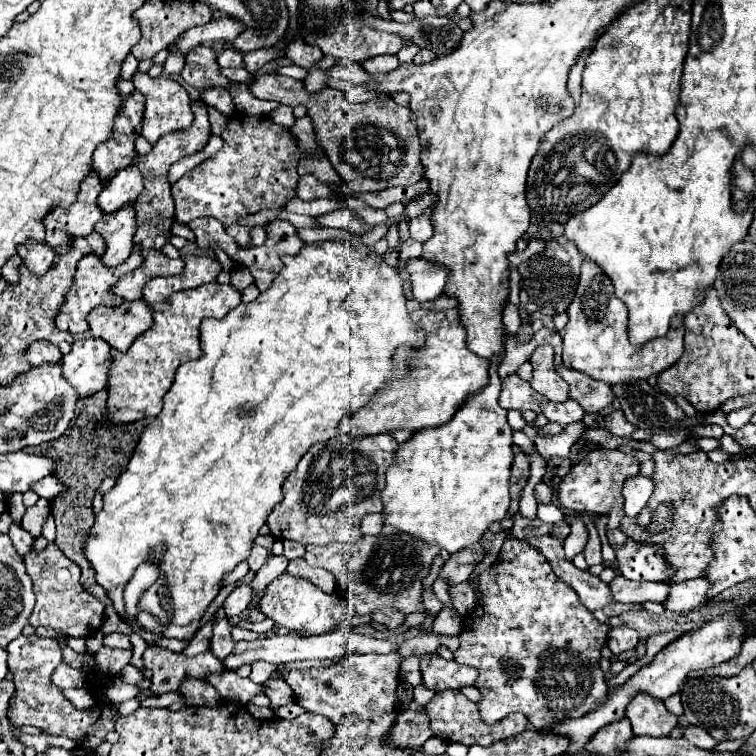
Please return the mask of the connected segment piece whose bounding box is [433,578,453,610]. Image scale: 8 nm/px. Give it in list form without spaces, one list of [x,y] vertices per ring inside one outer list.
[[[437,578],[435,584],[433,584],[433,592],[435,592],[435,596],[439,598],[439,602],[441,602],[445,608],[451,608],[451,610],[453,610],[453,606],[451,606],[451,596],[449,596],[449,584],[447,584],[445,580]]]

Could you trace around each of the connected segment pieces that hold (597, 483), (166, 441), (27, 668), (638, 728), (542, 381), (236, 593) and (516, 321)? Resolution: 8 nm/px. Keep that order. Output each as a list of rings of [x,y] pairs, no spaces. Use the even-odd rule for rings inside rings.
[[[593,450],[582,461],[572,465],[565,478],[561,478],[557,490],[559,504],[575,512],[609,514],[613,506],[623,506],[623,482],[635,474],[639,474],[635,456],[623,454],[619,450]]]
[[[315,242],[315,244],[305,244],[299,254],[295,256],[285,256],[283,258],[285,268],[281,274],[275,278],[273,286],[265,292],[255,302],[241,304],[237,306],[231,314],[225,318],[205,318],[201,324],[201,348],[203,356],[197,360],[189,360],[179,366],[175,374],[175,382],[169,388],[169,392],[163,396],[163,410],[155,420],[145,428],[131,462],[127,464],[127,470],[119,474],[117,484],[103,496],[103,512],[95,516],[95,526],[91,528],[91,536],[85,542],[85,556],[91,562],[91,566],[97,572],[97,582],[107,590],[109,598],[115,604],[115,610],[119,616],[123,616],[133,630],[137,630],[147,642],[157,640],[157,638],[179,638],[179,640],[191,640],[195,638],[197,628],[201,626],[201,618],[205,616],[207,608],[215,600],[215,596],[221,590],[221,580],[233,568],[247,560],[247,552],[253,548],[253,540],[259,534],[261,526],[265,524],[267,516],[275,508],[275,504],[281,502],[281,486],[285,478],[291,474],[291,470],[297,468],[303,452],[309,450],[315,442],[329,440],[331,436],[339,434],[339,424],[345,420],[349,414],[357,412],[359,408],[365,408],[377,392],[389,382],[397,380],[399,376],[407,374],[407,366],[395,358],[397,348],[409,346],[409,348],[421,348],[425,334],[415,328],[407,308],[405,308],[405,296],[403,296],[403,282],[397,274],[395,268],[391,268],[381,256],[369,254],[367,246],[351,246],[347,242]],[[143,562],[153,562],[159,566],[159,580],[145,592],[143,600],[139,602],[139,610],[145,608],[151,614],[155,614],[163,626],[161,634],[153,634],[139,626],[137,618],[125,616],[125,602],[123,602],[123,590],[131,576],[135,574],[135,568],[141,566]]]
[[[19,636],[7,646],[7,652],[9,652],[9,672],[15,676],[13,678],[15,698],[11,700],[7,712],[11,724],[15,726],[31,724],[41,728],[43,732],[55,736],[67,736],[83,750],[93,750],[101,742],[105,742],[105,736],[113,730],[119,714],[117,714],[117,706],[103,698],[101,692],[105,690],[105,686],[101,678],[93,688],[93,694],[97,696],[97,704],[87,710],[79,710],[63,696],[59,688],[55,688],[55,684],[51,684],[51,674],[61,664],[61,646],[57,638]]]
[[[637,694],[631,700],[627,706],[627,718],[631,720],[635,736],[669,736],[679,724],[679,718],[673,716],[661,700],[655,700],[647,694]]]
[[[545,344],[539,346],[533,356],[533,378],[531,378],[531,388],[543,394],[547,400],[553,402],[563,402],[569,398],[569,386],[567,382],[557,374],[555,364],[553,364],[553,346]]]
[[[249,582],[249,584],[239,584],[239,586],[229,594],[229,598],[227,598],[225,604],[223,604],[223,608],[225,608],[225,612],[227,612],[227,618],[241,614],[241,612],[249,606],[251,598],[253,598],[251,582]]]
[[[507,300],[505,308],[503,308],[503,324],[505,324],[505,330],[509,334],[515,334],[519,328],[521,328],[521,318],[519,318],[519,310],[517,306],[511,306],[511,302]]]

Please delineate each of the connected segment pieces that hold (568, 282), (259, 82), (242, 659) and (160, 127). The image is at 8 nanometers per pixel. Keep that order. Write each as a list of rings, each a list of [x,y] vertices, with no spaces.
[[[555,236],[545,244],[545,250],[533,254],[531,260],[517,266],[521,274],[521,306],[527,312],[541,312],[541,314],[561,314],[569,308],[575,288],[579,284],[579,268],[583,264],[583,256],[575,244],[567,242],[563,236]]]
[[[279,74],[253,78],[249,90],[259,100],[275,100],[289,106],[305,104],[315,126],[315,136],[319,138],[329,162],[355,192],[377,192],[391,186],[407,186],[425,176],[425,168],[421,164],[421,128],[415,124],[411,110],[395,104],[387,94],[379,94],[365,104],[353,104],[335,88],[307,94],[301,80]]]
[[[335,630],[329,632],[325,636],[281,636],[281,634],[273,634],[269,638],[261,638],[255,642],[237,642],[235,650],[231,652],[231,656],[225,658],[223,666],[227,670],[237,670],[243,664],[253,664],[255,660],[265,660],[271,664],[285,664],[285,662],[293,662],[293,660],[339,660],[347,648],[355,648],[357,654],[389,654],[397,650],[395,642],[389,642],[385,638],[377,638],[373,634],[359,634],[355,630]]]
[[[137,72],[133,76],[133,84],[135,90],[139,90],[147,100],[145,100],[145,116],[143,116],[143,130],[141,136],[149,142],[155,144],[163,134],[169,132],[177,132],[177,130],[187,130],[193,124],[193,116],[191,116],[191,100],[185,92],[185,88],[167,76],[159,76],[159,78],[149,78],[147,74]]]

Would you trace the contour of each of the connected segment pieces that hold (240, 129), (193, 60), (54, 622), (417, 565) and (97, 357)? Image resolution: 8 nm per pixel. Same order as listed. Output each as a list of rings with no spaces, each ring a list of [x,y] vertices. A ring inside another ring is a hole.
[[[233,114],[221,138],[225,140],[225,144],[215,156],[201,162],[199,166],[195,166],[191,172],[187,172],[183,178],[179,178],[173,184],[177,222],[189,224],[191,220],[211,216],[211,218],[217,218],[221,224],[229,226],[265,208],[285,208],[285,204],[297,196],[299,146],[297,146],[297,138],[289,132],[289,128],[275,124],[269,116]]]
[[[197,46],[185,56],[185,68],[181,72],[181,78],[195,90],[229,90],[235,84],[233,80],[221,74],[217,54],[209,46]]]
[[[49,542],[41,552],[29,550],[23,556],[23,562],[27,574],[33,578],[33,590],[37,598],[33,614],[29,616],[31,626],[49,626],[55,632],[63,632],[67,636],[81,636],[81,638],[93,636],[101,628],[103,610],[105,610],[103,602],[81,586],[79,566],[67,560],[67,556],[61,552],[59,546],[55,546],[55,542]]]
[[[385,528],[377,536],[363,536],[357,544],[333,542],[329,546],[306,546],[305,560],[317,562],[319,568],[329,570],[335,576],[338,589],[344,594],[349,605],[358,615],[370,615],[381,606],[399,608],[403,614],[425,612],[421,604],[421,580],[429,574],[435,556],[439,554],[437,546],[427,546],[423,540],[407,536],[405,532]],[[351,556],[351,572],[349,572]]]
[[[79,338],[73,342],[71,352],[63,356],[63,376],[75,386],[81,398],[107,386],[107,372],[109,372],[109,360],[111,360],[109,350],[111,348],[107,346],[107,342],[99,338]]]

